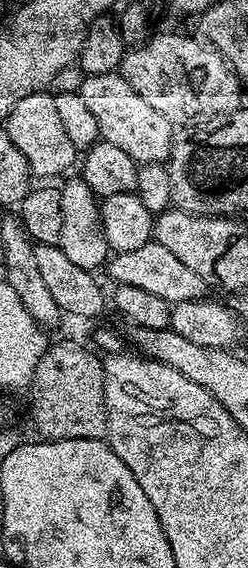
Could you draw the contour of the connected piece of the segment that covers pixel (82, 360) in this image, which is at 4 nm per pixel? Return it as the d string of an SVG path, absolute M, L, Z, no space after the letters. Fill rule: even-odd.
M62 340L59 344L51 343L47 347L45 354L40 358L40 363L36 366L36 374L33 382L30 383L28 395L30 395L30 416L34 419L34 428L39 432L43 441L47 440L100 440L105 441L108 436L109 415L106 410L106 399L104 398L104 376L102 370L103 357L97 351L85 348L82 344L77 344L74 340Z

